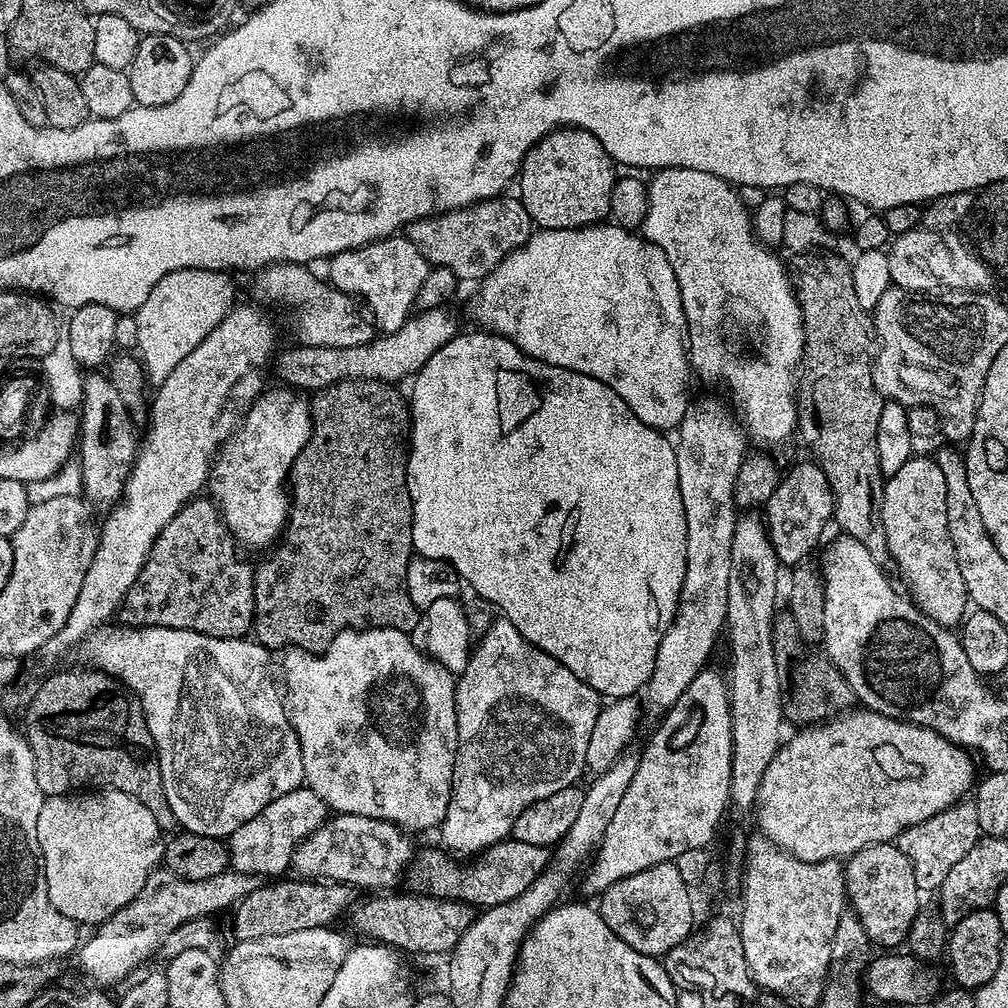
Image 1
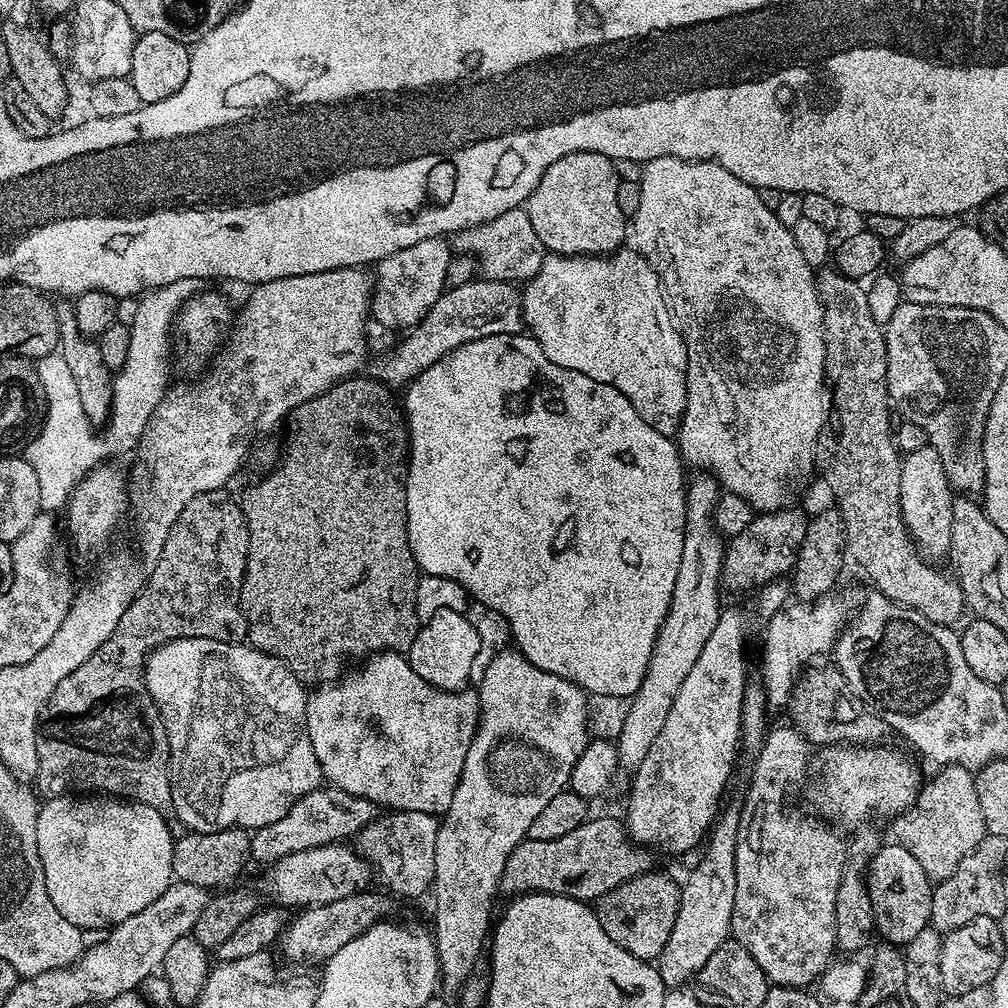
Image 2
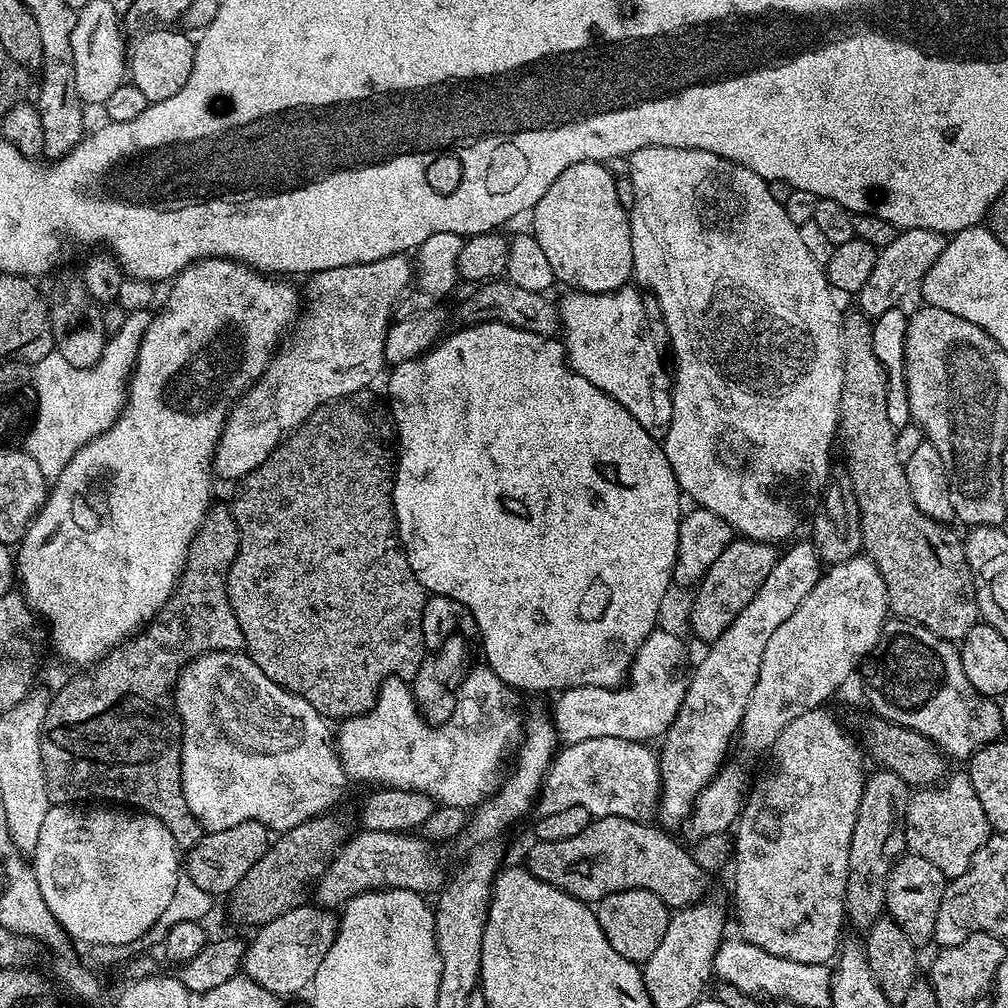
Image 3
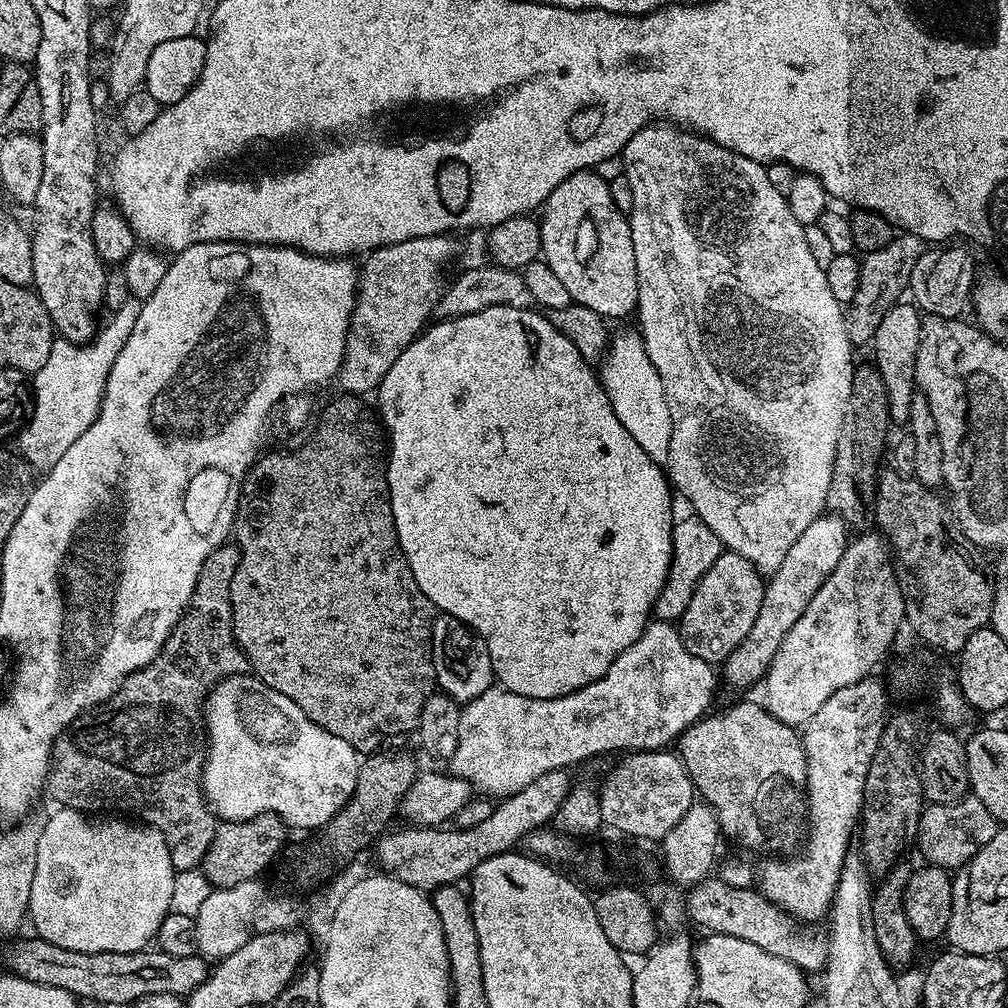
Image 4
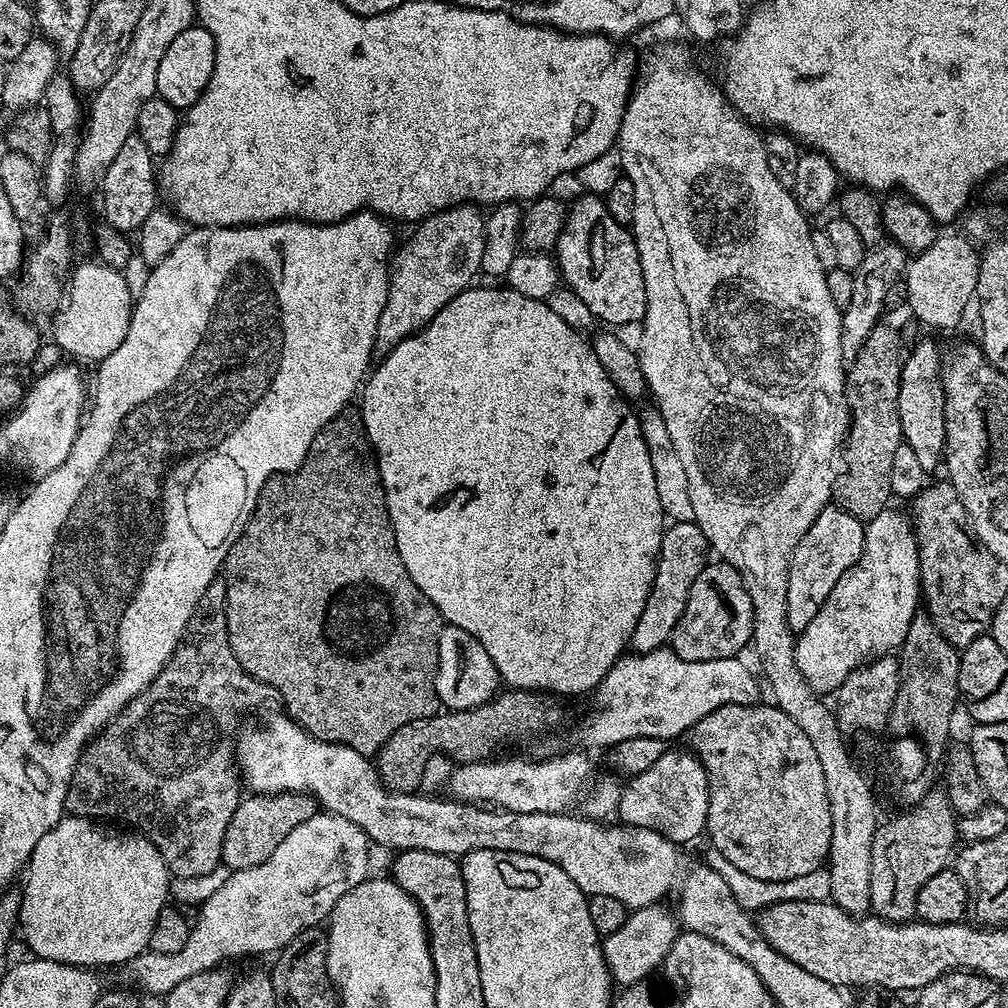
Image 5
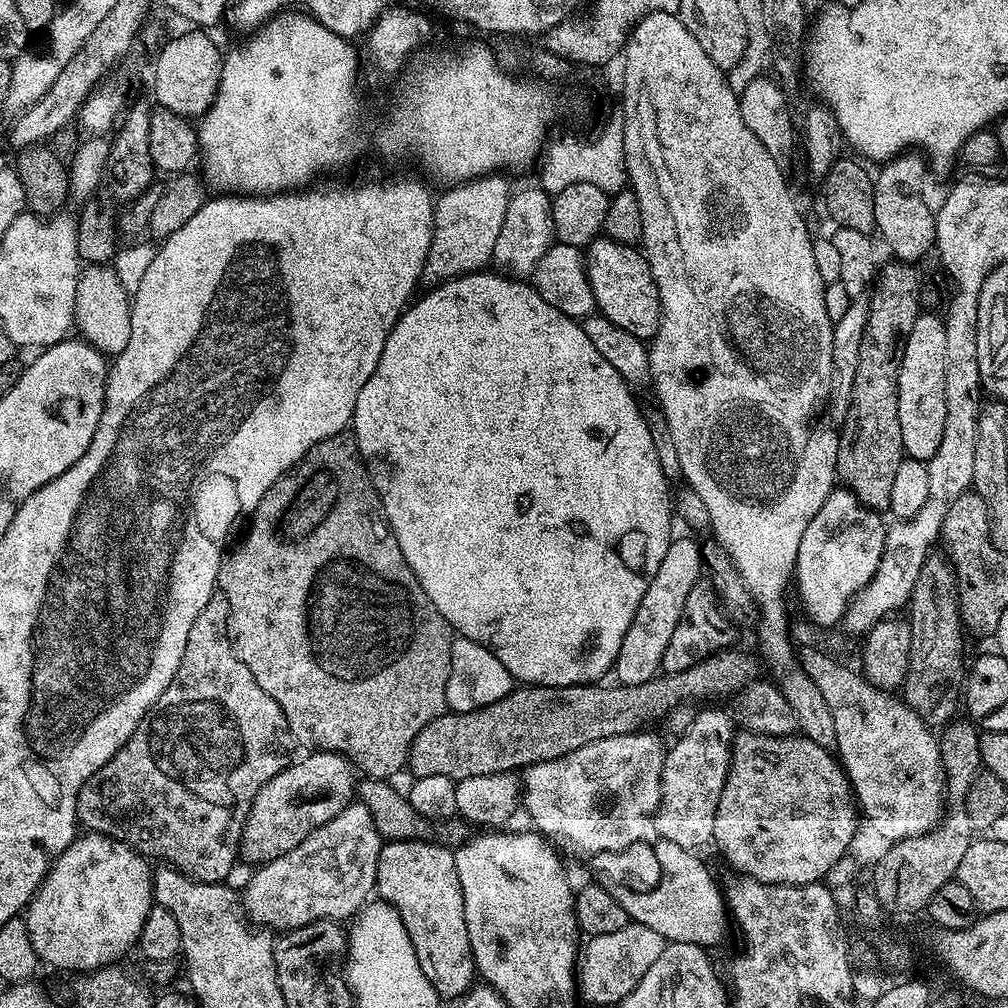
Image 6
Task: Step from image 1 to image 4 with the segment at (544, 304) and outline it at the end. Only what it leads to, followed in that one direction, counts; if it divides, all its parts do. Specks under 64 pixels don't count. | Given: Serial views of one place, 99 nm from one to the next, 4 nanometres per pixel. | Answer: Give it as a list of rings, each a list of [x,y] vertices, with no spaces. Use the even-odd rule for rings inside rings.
[[[639,331],[620,332],[617,336],[615,333],[611,337],[610,347],[598,368],[598,379],[614,406],[614,414],[618,414],[618,422],[630,430],[630,438],[646,450],[654,463],[667,465],[672,433],[670,406],[666,402],[666,390],[662,390],[662,380],[654,370],[654,362],[650,362],[650,354],[646,354]]]

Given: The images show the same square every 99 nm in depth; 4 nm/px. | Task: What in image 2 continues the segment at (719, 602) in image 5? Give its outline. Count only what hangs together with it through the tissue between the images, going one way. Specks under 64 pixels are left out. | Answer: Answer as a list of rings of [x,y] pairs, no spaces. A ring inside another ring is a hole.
[[[796,506],[781,508],[779,512],[761,512],[753,515],[750,526],[742,534],[731,537],[724,549],[722,584],[732,592],[744,592],[747,588],[763,586],[777,578],[784,578],[796,567],[802,538],[806,538],[809,517],[803,516]]]

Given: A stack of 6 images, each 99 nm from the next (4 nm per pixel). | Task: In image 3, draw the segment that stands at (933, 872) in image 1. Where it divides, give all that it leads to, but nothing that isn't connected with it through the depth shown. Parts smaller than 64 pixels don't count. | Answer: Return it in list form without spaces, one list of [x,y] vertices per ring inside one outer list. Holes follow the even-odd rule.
[[[952,773],[941,784],[917,789],[904,812],[904,841],[911,855],[924,858],[942,871],[945,879],[960,877],[974,854],[992,835],[989,819],[967,773]]]

